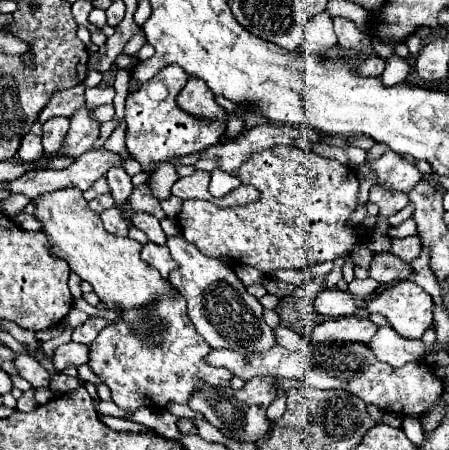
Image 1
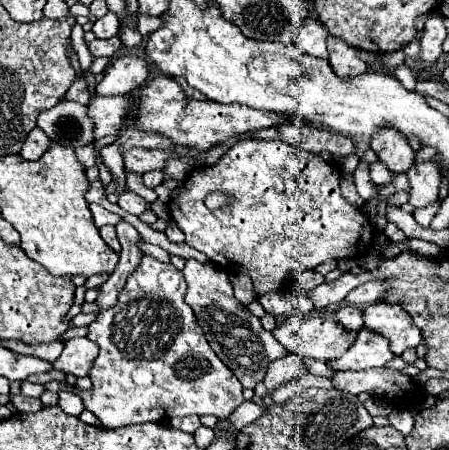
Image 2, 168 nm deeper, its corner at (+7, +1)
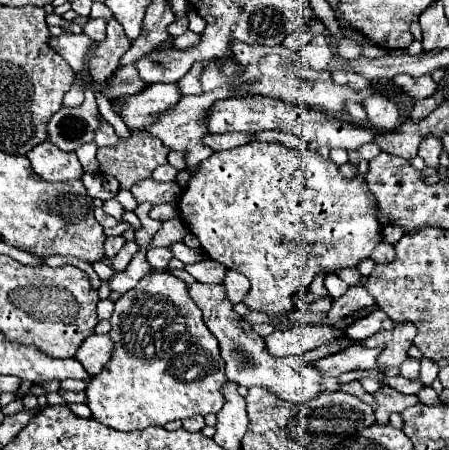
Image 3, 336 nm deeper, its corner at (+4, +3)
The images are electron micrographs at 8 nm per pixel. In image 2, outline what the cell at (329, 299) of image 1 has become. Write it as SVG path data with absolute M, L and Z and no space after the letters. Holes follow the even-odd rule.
M345 305L345 307L339 307L331 313L331 317L341 323L345 329L349 331L359 331L363 329L363 319L361 319L361 311L353 305Z

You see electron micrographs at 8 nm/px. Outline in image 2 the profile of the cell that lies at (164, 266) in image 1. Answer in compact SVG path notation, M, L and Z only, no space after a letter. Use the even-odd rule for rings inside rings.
M143 255L137 269L129 275L125 289L119 295L119 301L109 311L97 315L97 319L87 327L87 339L93 339L99 345L99 355L93 361L89 371L89 379L93 381L91 391L75 391L65 387L59 381L45 383L47 391L67 389L81 395L85 409L93 411L103 427L117 429L133 423L161 421L185 415L215 415L217 419L225 419L235 407L243 401L241 383L229 371L229 367L211 351L193 309L185 303L185 279L179 269L171 263L163 263L151 255Z

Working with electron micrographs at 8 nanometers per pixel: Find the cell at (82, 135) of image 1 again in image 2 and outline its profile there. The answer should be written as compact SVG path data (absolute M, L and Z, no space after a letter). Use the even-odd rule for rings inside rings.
M87 71L85 79L89 83L91 101L87 105L87 115L93 123L93 135L95 139L101 139L105 135L115 135L119 131L121 119L127 117L133 101L129 97L99 97L95 95L95 77Z

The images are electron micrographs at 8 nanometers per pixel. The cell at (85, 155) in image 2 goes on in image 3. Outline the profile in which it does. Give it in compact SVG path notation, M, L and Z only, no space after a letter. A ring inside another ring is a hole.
M44 141L36 145L28 159L32 163L32 169L36 175L40 175L44 181L68 181L68 179L80 179L84 169L76 157L76 153L64 153L62 149L56 149L50 141Z

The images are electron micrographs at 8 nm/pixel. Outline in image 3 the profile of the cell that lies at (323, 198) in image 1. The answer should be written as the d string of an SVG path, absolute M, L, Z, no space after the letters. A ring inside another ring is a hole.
M252 141L252 143L246 143L242 147L234 147L234 149L228 149L228 151L214 153L212 157L208 157L206 161L200 163L198 173L190 179L178 207L180 207L182 221L200 239L200 245L208 253L208 257L212 261L222 263L226 269L234 269L234 271L242 273L250 281L250 291L244 297L244 303L248 305L248 309L258 311L258 313L268 313L268 315L290 313L294 309L294 293L308 289L316 275L338 273L340 269L346 269L346 267L358 267L360 261L370 259L374 247L382 241L382 225L378 221L378 209L374 207L374 203L370 199L370 193L368 193L364 179L360 175L356 175L348 181L344 175L340 175L338 165L332 159L324 159L318 151L314 151L310 147L292 149L292 147L284 147L284 145L278 145L278 143L256 143L256 141Z

